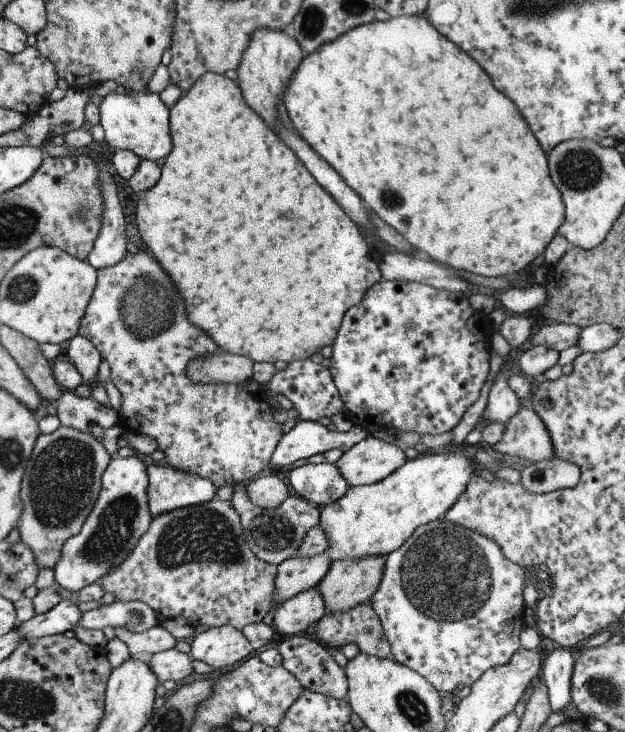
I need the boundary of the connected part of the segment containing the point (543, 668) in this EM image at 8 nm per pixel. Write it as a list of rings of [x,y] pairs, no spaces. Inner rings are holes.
[[[554,649],[540,664],[539,676],[548,692],[552,712],[561,712],[570,702],[570,676],[574,655],[571,649]]]

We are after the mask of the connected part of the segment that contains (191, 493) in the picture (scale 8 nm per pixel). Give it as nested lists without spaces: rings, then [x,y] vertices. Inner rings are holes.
[[[157,462],[146,466],[147,510],[154,519],[172,510],[203,504],[215,496],[209,479]]]

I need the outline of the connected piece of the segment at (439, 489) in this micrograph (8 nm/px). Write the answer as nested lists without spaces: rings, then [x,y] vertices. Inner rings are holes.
[[[444,448],[406,460],[389,476],[372,485],[349,487],[335,502],[319,509],[318,526],[327,539],[323,554],[331,563],[387,556],[419,525],[441,519],[464,491],[471,475],[471,458]]]

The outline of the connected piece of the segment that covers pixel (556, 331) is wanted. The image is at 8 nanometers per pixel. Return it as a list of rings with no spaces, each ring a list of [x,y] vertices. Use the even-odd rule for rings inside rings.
[[[557,323],[543,326],[530,337],[531,344],[551,347],[557,352],[576,344],[581,328],[571,323]]]

